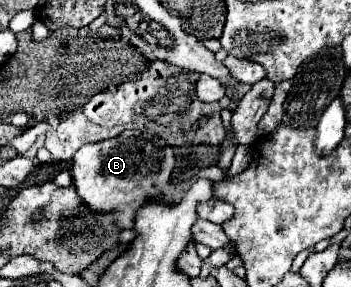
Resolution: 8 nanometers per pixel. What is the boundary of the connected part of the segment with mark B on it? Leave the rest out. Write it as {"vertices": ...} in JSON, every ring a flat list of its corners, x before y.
{"vertices":[[122,131,118,137,80,147,72,159,72,185,86,207,96,215,112,215,114,225,132,229,136,209,150,197,178,201,186,187,170,183,172,167,176,165,172,147,160,137,142,131]]}

